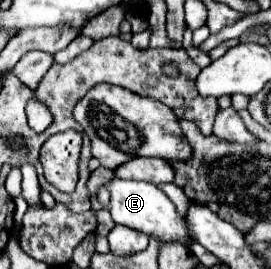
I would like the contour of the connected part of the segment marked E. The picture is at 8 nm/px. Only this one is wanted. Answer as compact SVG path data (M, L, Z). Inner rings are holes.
M110 178L102 184L110 192L110 212L116 224L130 226L134 230L146 232L148 236L158 236L162 242L186 242L190 244L190 236L184 226L184 216L180 216L170 202L170 198L154 184L150 182L138 182L138 180L122 180L122 178Z

